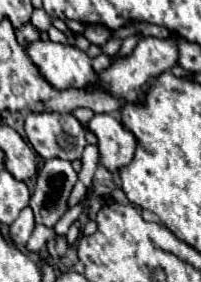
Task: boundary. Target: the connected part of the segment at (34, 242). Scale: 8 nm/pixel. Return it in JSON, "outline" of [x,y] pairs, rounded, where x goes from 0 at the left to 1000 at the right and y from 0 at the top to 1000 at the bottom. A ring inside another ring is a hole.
{"outline":[[[184,798],[184,805],[164,812],[154,848],[134,855],[134,883],[144,883],[154,897],[204,890],[204,883],[234,869],[244,840],[264,840],[264,812],[244,812],[244,805],[224,805],[224,798]]]}

